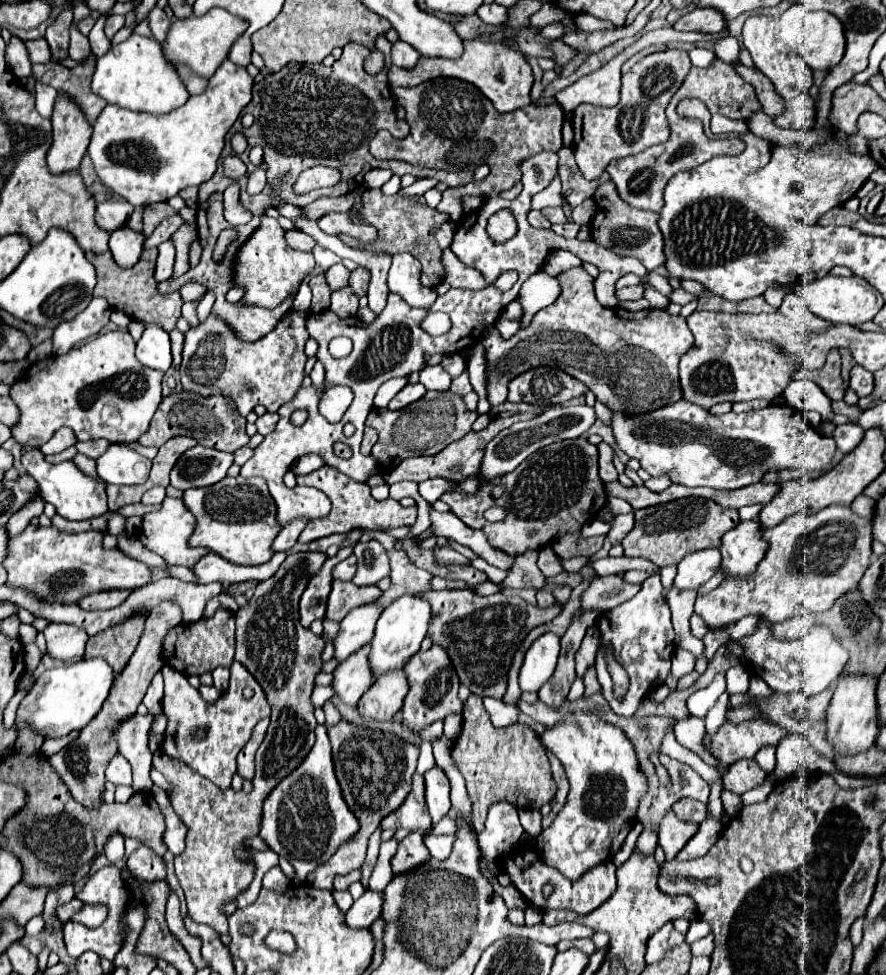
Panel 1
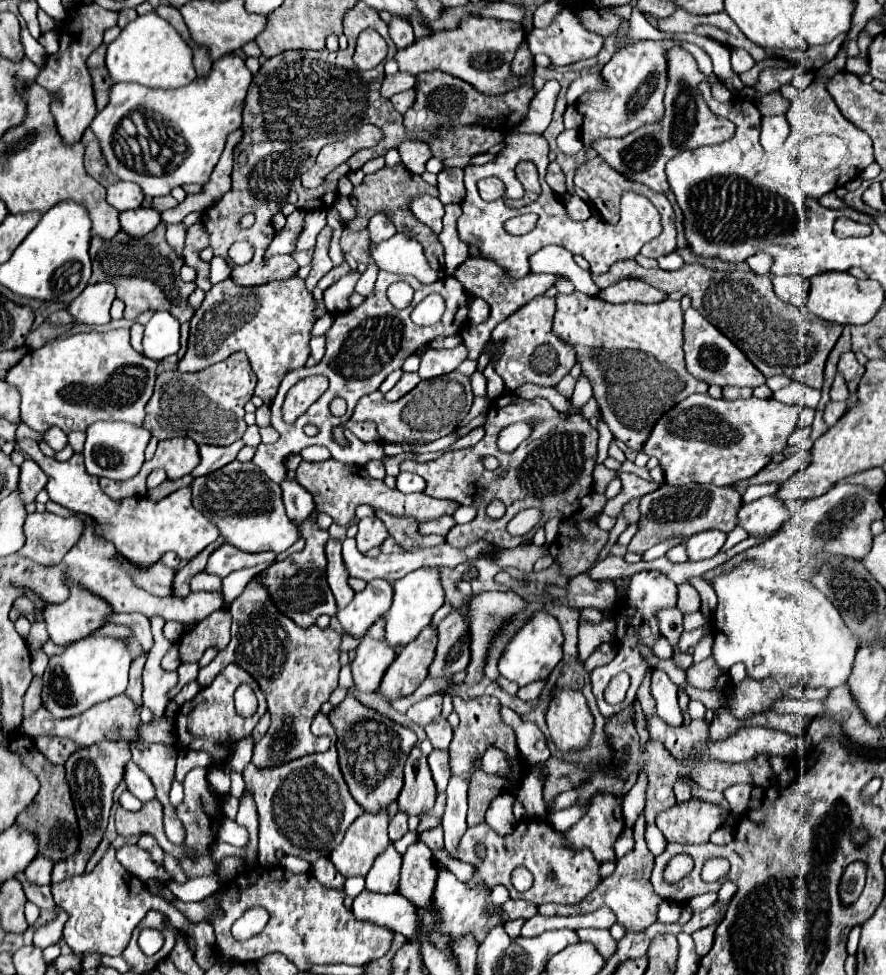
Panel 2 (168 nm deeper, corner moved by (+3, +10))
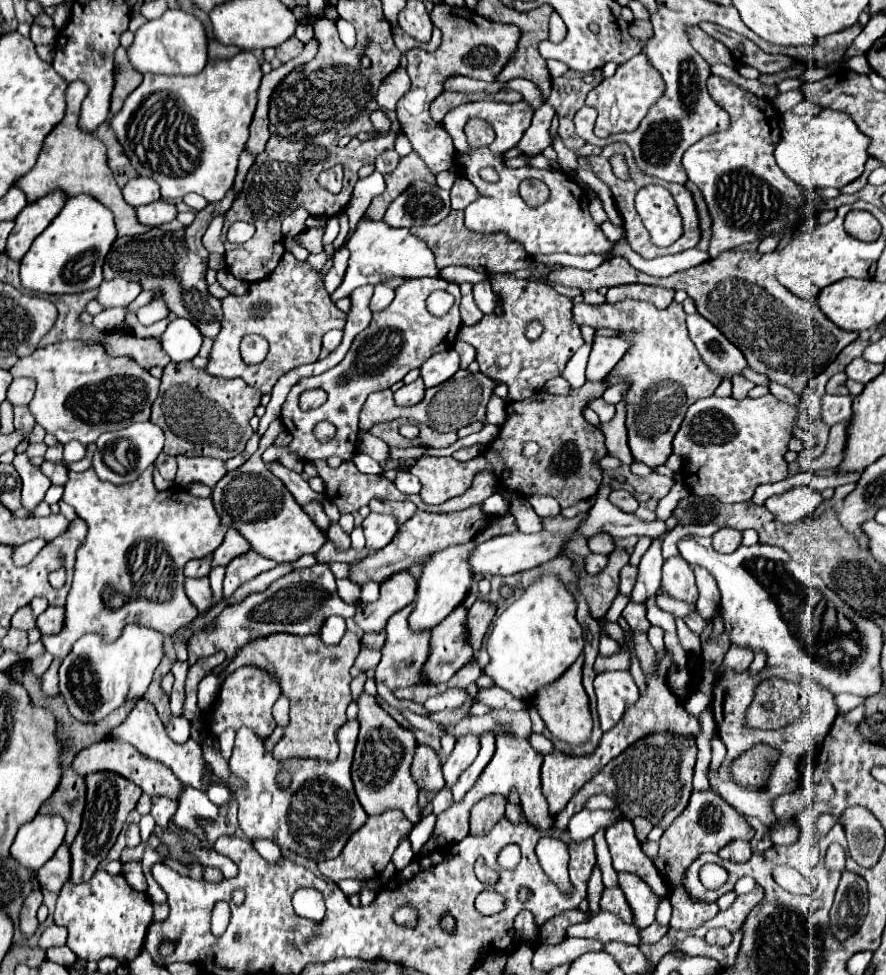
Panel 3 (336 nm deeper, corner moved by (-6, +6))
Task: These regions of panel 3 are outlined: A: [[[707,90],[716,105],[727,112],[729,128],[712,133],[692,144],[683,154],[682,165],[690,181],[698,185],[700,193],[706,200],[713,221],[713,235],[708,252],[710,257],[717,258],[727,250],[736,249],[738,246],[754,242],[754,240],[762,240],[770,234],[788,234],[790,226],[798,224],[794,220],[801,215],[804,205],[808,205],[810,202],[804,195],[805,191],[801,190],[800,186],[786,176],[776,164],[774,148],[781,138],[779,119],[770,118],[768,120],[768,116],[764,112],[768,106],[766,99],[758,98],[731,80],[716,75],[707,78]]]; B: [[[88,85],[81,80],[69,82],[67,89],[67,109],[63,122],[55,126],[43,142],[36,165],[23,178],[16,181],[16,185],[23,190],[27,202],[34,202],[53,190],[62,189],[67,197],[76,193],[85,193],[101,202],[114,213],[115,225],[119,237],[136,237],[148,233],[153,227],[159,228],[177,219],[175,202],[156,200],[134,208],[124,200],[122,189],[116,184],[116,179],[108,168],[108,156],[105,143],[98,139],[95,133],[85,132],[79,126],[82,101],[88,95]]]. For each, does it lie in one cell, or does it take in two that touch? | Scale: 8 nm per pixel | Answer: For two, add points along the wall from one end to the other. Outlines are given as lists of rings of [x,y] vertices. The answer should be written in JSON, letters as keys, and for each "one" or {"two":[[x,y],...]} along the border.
{"A":"one","B":{"two":[[135,208],[137,219],[152,227]]}}

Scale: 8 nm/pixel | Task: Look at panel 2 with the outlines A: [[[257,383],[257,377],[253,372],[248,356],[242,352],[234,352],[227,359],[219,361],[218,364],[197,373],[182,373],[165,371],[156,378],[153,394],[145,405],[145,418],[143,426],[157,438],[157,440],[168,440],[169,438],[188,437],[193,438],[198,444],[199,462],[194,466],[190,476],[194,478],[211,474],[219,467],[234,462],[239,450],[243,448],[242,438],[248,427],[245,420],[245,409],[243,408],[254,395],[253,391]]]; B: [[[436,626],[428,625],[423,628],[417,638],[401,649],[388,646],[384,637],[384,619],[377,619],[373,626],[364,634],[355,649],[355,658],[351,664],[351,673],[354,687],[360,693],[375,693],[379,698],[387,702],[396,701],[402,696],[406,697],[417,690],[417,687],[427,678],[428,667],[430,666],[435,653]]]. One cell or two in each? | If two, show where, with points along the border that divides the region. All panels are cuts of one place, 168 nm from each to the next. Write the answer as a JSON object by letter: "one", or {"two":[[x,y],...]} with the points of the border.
{"A":{"two":[[239,439],[226,445],[206,443],[198,445]]},"B":{"two":[[397,650],[384,671],[374,692]]}}

